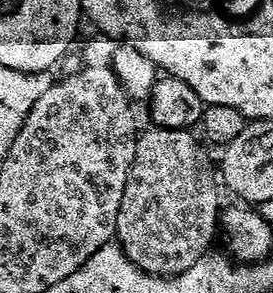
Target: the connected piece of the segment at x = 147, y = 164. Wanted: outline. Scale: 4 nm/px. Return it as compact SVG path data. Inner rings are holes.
M155 127L150 128L150 131L147 133L145 131L139 135L136 160L133 161L132 172L129 174L128 186L125 188L124 192L124 201L120 208L116 238L128 258L146 274L152 274L158 277L178 277L181 274L186 274L187 270L192 268L193 264L198 263L205 254L211 251L214 238L218 236L222 211L222 204L220 204L220 180L215 163L213 166L207 150L193 134L194 133L190 130L160 129Z

